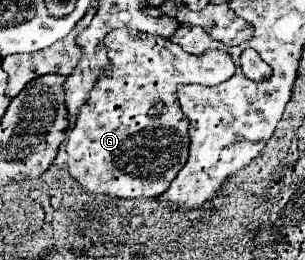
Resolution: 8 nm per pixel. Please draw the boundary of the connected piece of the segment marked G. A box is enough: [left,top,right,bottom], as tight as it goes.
[65,30,235,200]

